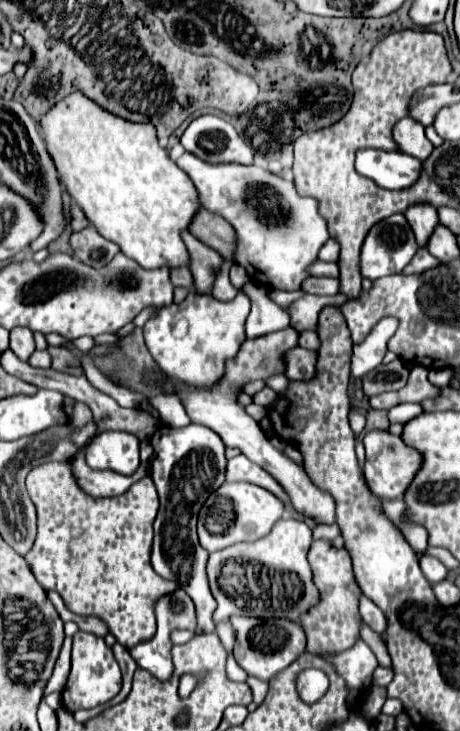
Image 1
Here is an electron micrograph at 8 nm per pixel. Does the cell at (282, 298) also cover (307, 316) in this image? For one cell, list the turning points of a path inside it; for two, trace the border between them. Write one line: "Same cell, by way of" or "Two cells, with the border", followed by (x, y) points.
Two cells, with the border (286, 309), (288, 305), (291, 305), (295, 300), (298, 300), (302, 295), (305, 294)

